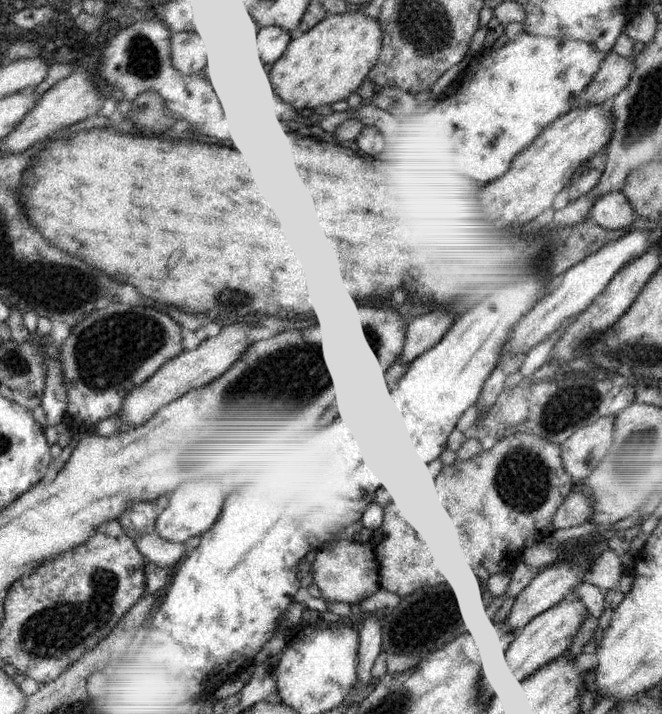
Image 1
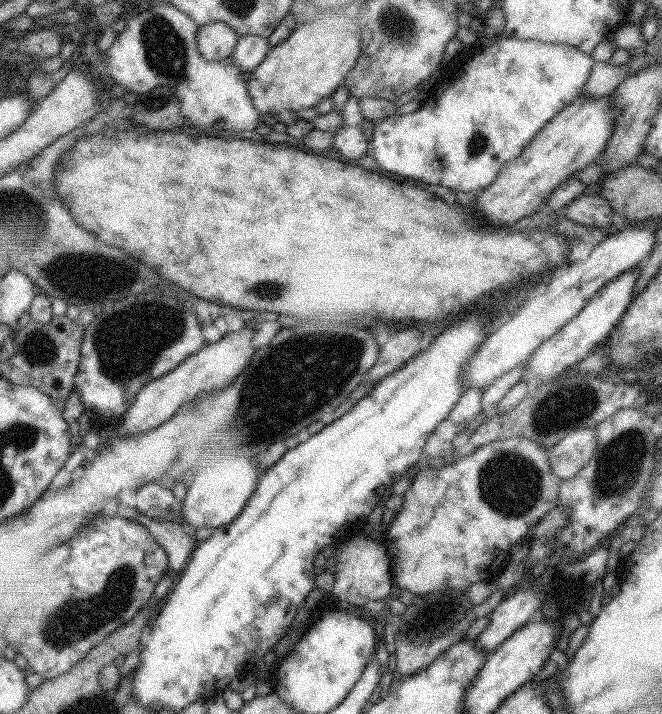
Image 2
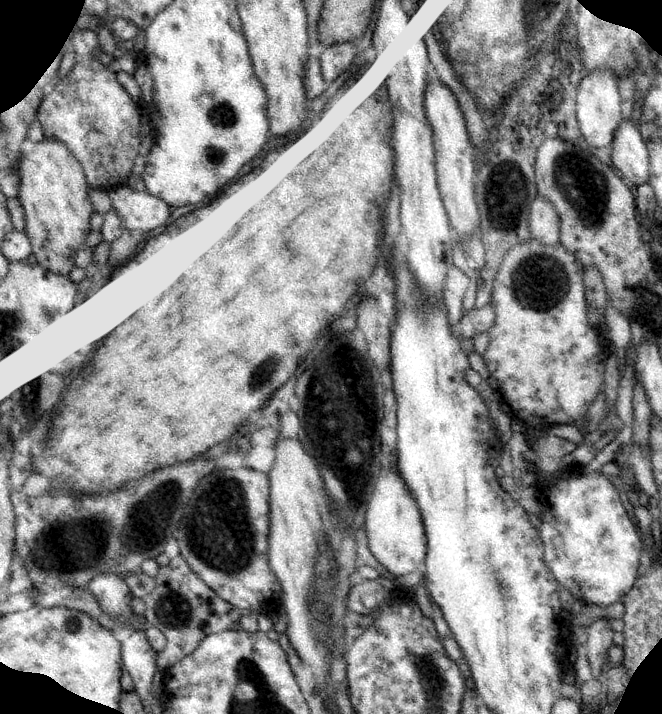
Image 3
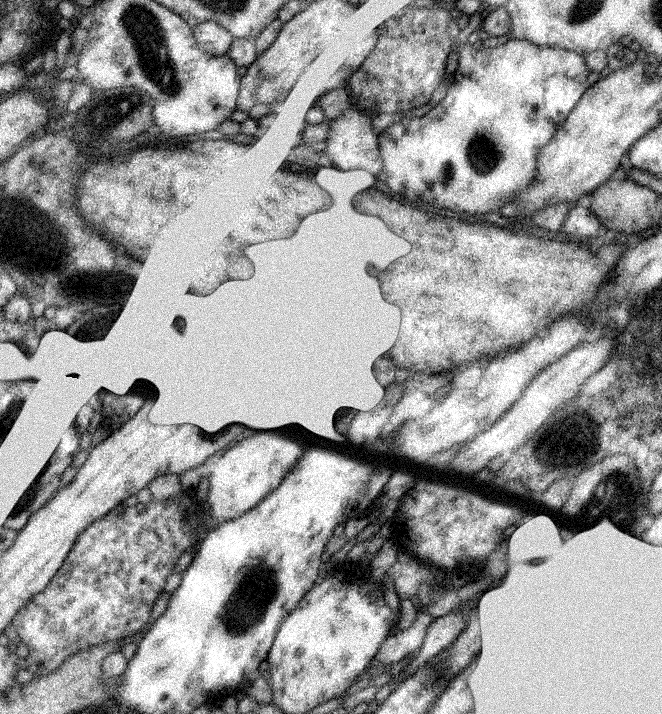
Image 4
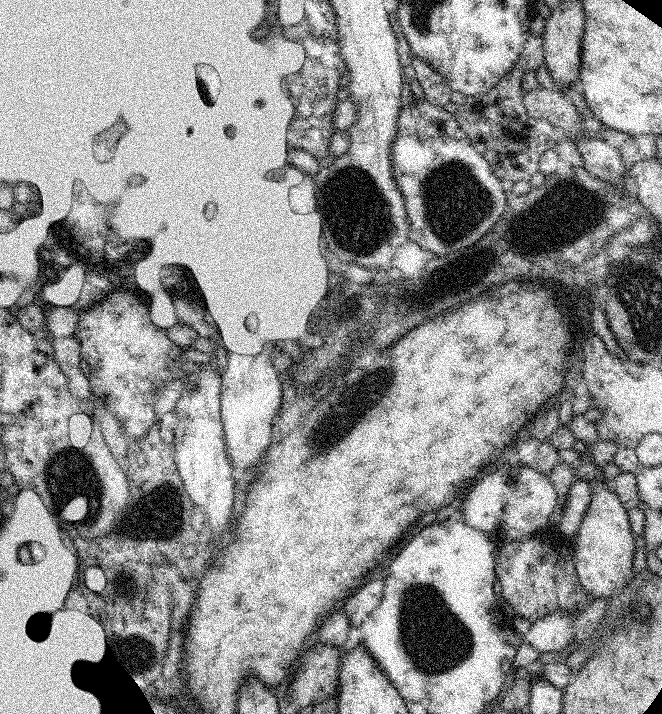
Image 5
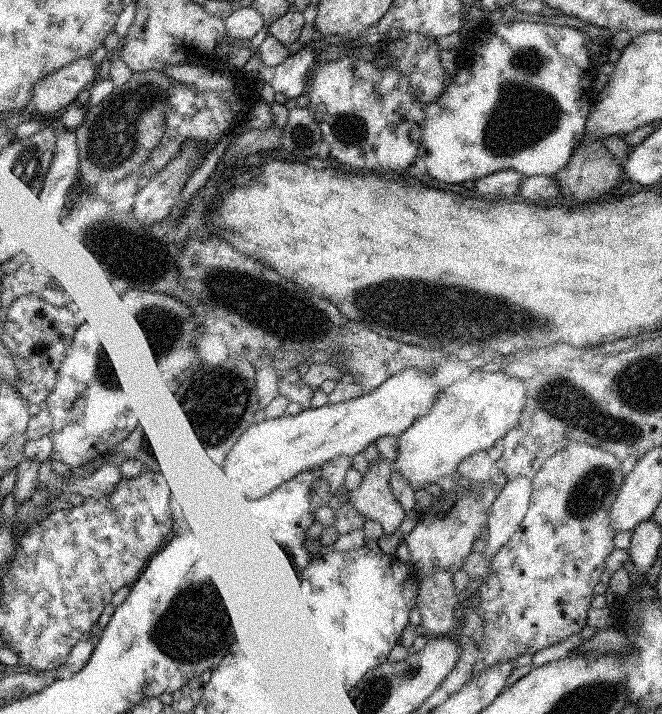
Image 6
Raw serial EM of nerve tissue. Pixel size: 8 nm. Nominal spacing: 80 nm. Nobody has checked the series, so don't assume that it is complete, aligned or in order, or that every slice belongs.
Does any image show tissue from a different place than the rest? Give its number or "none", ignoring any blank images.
none

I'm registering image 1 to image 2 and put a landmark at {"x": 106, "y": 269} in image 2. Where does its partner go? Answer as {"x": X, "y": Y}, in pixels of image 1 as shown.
{"x": 82, "y": 279}

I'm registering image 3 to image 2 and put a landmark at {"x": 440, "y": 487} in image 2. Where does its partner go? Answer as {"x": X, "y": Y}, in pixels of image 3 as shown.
{"x": 506, "y": 342}

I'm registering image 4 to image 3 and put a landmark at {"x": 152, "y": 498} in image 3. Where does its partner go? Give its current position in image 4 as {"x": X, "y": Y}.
{"x": 97, "y": 273}

